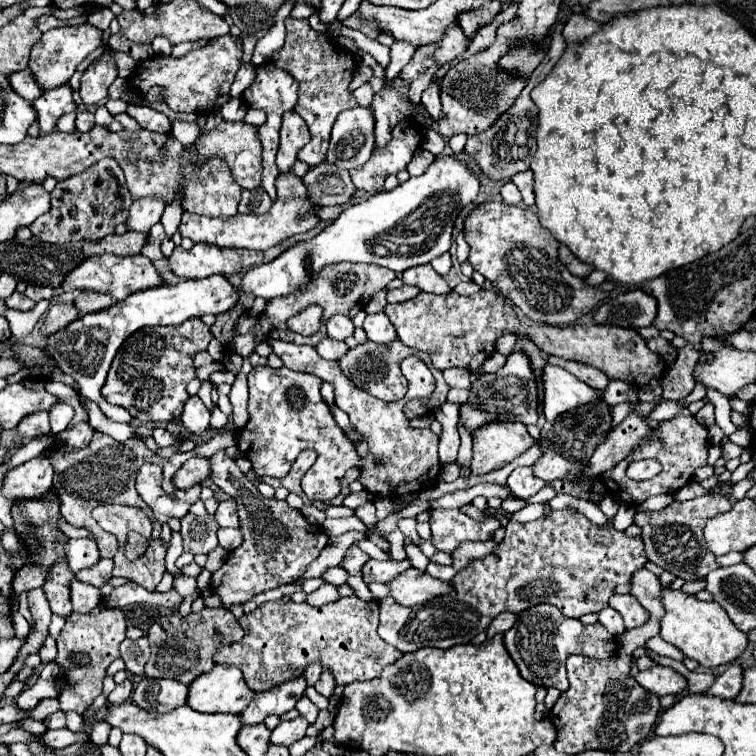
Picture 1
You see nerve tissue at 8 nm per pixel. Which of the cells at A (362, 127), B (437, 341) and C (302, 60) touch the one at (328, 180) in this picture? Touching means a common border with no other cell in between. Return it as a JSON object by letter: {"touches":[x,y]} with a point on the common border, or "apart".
{"A":{"touches":[336,164]},"B":"apart","C":{"touches":[317,164]}}

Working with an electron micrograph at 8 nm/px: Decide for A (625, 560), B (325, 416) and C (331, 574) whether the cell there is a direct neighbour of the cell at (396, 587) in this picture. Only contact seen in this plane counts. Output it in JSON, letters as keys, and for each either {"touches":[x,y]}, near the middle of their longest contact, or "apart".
{"A":{"touches":[423,602]},"B":"apart","C":"apart"}

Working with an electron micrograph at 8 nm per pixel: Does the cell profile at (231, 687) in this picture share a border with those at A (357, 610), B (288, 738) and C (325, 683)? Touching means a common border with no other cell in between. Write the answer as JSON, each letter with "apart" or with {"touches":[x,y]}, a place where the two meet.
{"A":{"touches":[240,672]},"B":"apart","C":"apart"}

